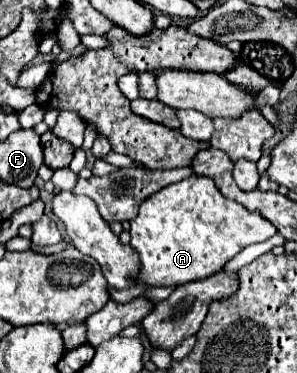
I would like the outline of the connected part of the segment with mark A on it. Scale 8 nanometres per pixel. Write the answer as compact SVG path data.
M190 175L184 181L160 189L140 203L138 217L130 221L130 245L142 261L138 279L154 287L206 279L218 273L246 245L266 241L276 233L274 225L264 221L260 213L226 201L216 189L216 183L204 175Z

